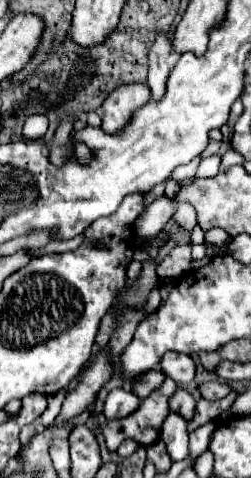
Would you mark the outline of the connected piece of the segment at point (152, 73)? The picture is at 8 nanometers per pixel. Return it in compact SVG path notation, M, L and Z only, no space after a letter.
M159 32L151 50L149 50L149 78L147 84L151 88L153 100L159 100L165 94L165 84L169 76L169 64L167 58L173 52L171 40L167 32Z

